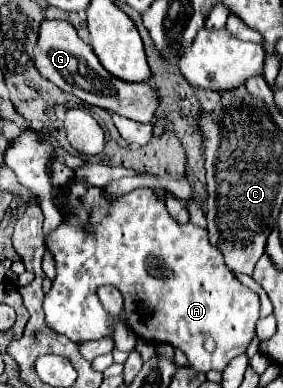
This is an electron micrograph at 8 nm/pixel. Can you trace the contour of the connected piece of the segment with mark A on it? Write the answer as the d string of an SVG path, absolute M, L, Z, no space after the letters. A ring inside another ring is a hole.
M68 180L64 186L62 186L62 192L60 192L60 202L62 202L62 212L64 212L64 220L60 222L60 226L48 236L46 240L46 248L50 250L54 262L56 262L56 280L50 288L50 292L44 296L44 302L42 302L42 310L44 310L44 322L46 326L56 332L56 334L64 334L66 338L70 338L72 342L76 344L82 344L86 340L98 340L98 338L112 338L114 336L114 326L116 322L122 322L126 324L138 338L146 340L146 342L164 342L164 344L170 344L178 350L182 350L186 356L188 356L188 362L190 362L190 368L194 368L196 372L210 372L210 370L224 370L228 366L228 362L238 356L238 354L244 354L252 336L254 336L254 326L256 326L256 320L260 318L258 316L258 310L260 310L260 300L258 300L258 294L254 290L250 290L248 286L240 284L234 274L228 270L228 266L224 264L224 256L222 252L210 244L208 240L208 232L194 226L194 224L178 224L166 210L164 202L156 196L154 190L150 188L138 188L138 190L132 190L128 194L122 194L122 196L114 196L112 200L106 198L106 190L104 188L98 188L98 186L92 186L88 182L82 182L82 180ZM104 284L110 284L114 288L120 290L122 298L124 298L124 310L118 314L118 316L110 316L98 296L96 296L96 288L98 286L104 286Z

